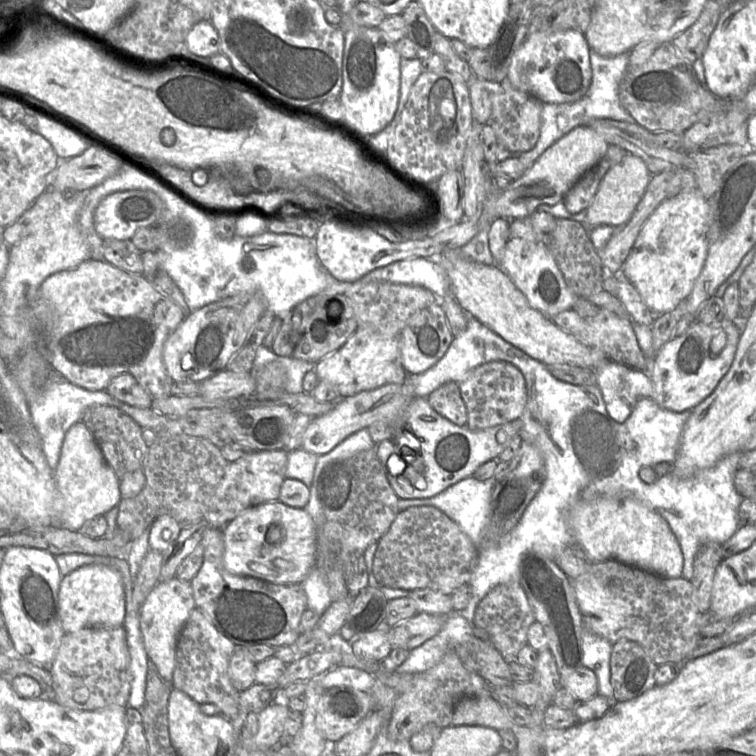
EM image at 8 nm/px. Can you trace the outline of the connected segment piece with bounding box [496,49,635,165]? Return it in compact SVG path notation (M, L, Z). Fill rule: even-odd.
M590 49L590 64L592 81L588 91L580 99L562 104L543 103L541 111L540 135L535 147L527 152L513 154L498 145L496 159L502 162L511 157L517 157L525 165L532 165L550 146L565 136L571 130L581 125L588 125L592 119L612 119L615 121L635 123L633 117L619 101L619 84L629 67L629 52L612 57L603 57Z

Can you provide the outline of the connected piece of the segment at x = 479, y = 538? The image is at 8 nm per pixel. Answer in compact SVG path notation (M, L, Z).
M468 316L467 320L467 325L466 328L463 332L460 334L456 335L453 337L453 340L451 344L449 345L447 351L445 354L439 359L432 367L427 369L426 371L417 374L417 375L410 375L410 382L413 386L414 393L416 397L425 397L427 396L436 388L441 386L442 384L446 382L460 382L462 379L466 377L466 375L474 368L477 366L491 362L491 361L504 361L508 362L512 365L514 365L523 375L525 384L526 384L526 392L527 392L527 401L524 407L524 410L519 418L522 420L522 428L519 432L519 435L521 439L525 442L528 442L532 445L534 445L539 452L541 453L543 460L544 460L544 465L545 465L545 479L542 483L541 488L538 490L536 495L533 497L533 499L530 501L530 503L527 505L526 509L524 510L520 520L516 524L516 526L507 534L502 536L498 541L494 543L487 543L485 544L483 542L484 538L484 532L486 530L488 521L489 521L489 514L490 514L490 497L491 497L491 490L493 487L494 479L490 478L485 481L479 481L473 476L465 478L456 484L451 485L444 491L440 492L439 494L429 497L429 498L417 498L417 499L405 499L405 498L399 498L398 500L398 508L399 511L405 510L409 507L412 506L434 506L441 510L443 513L445 513L450 519L455 521L458 526L469 536L469 538L472 540L472 542L478 546L479 548L479 557L478 557L478 562L477 562L477 582L478 584L481 584L482 587L482 596L480 601L485 597L485 595L495 586L498 584L502 583L508 583L508 582L519 582L519 567L520 567L520 560L521 556L526 553L526 552L536 552L538 554L541 554L547 558L550 559L555 559L566 547L569 545L576 544L573 534L571 532L570 524L569 524L569 517L572 509L574 506L584 500L590 500L596 497L608 497L608 498L618 498L618 497L631 497L636 499L637 501L645 504L652 510L656 511L658 514L660 514L668 523L669 527L671 528L672 532L676 536L679 545L681 547L681 551L683 554L683 570L682 570L682 575L681 577L686 579L686 580L691 580L693 576L693 564L694 564L694 559L695 556L700 549L701 546L703 546L706 543L709 542L715 542L719 544L723 544L727 540L729 540L735 532L739 529L739 523L738 523L738 510L739 506L742 502L742 497L737 493L733 479L735 472L739 469L739 459L741 457L742 452L734 452L732 454L729 454L725 457L723 457L721 460L719 460L714 466L700 471L696 473L695 475L691 476L690 478L682 479L677 477L676 475L672 473L668 473L666 475L663 475L661 478L657 479L657 481L654 484L646 484L644 483L640 478L639 478L639 471L643 467L652 467L658 463L662 462L669 462L673 463L677 457L680 442L681 442L681 437L682 433L685 427L685 424L689 418L690 411L684 411L684 412L673 412L670 410L666 410L662 407L660 407L652 398L643 398L638 401L636 404L635 408L633 409L631 415L629 418L622 422L618 423L616 422L607 412L602 394L600 389L597 387L597 385L573 385L569 384L563 381L560 381L553 377L550 372L547 369L547 366L544 365L543 363L533 359L526 353L524 353L522 350L518 349L517 347L513 346L512 344L508 343L505 341L503 338L501 338L499 335L494 333L492 330L484 326L482 323L480 323L477 319L474 317Z

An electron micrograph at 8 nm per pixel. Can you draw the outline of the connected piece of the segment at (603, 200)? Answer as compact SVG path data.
M628 153L604 176L592 203L587 208L587 214L582 224L590 232L593 228L602 225L617 227L627 223L641 201L651 177L652 174L645 162L641 158Z

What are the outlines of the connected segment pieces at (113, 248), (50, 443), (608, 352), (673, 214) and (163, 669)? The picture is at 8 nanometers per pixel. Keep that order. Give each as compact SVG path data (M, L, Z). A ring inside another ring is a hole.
M103 239L104 260L109 264L142 275L143 262L141 251L131 240Z
M54 374L54 376L44 384L38 394L29 399L29 410L32 421L42 439L43 452L49 467L52 470L57 467L65 434L73 424L81 419L87 407L91 405L108 405L119 408L120 403L121 402L116 401L107 390L87 390Z
M600 308L592 318L582 318L571 309L559 313L552 318L552 321L581 344L603 352L607 359L633 369L646 371L646 358L638 345L633 331L633 322L630 318L620 318L603 308Z
M679 193L662 202L641 228L621 270L654 315L672 311L691 293L707 257L709 222L709 200L699 194Z
M175 576L168 581L158 582L140 608L140 630L145 651L166 683L171 684L173 678L178 636L195 607L191 583Z

